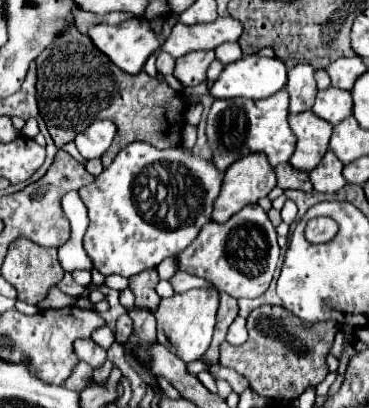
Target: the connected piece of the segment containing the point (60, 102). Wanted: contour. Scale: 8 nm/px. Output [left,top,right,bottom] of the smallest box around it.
[36,25,186,168]

